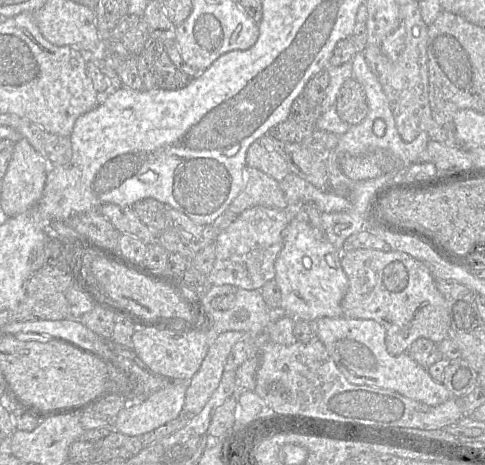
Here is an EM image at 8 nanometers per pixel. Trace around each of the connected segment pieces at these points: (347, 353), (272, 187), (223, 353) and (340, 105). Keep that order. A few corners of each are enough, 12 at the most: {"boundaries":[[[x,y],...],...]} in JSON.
{"boundaries":[[[375,320],[313,323],[350,383],[430,406],[451,398],[407,352],[388,353]],[[246,167],[246,185],[230,204],[238,216],[255,206],[287,209],[280,182]],[[245,332],[213,334],[188,381],[184,414],[198,414]],[[352,77],[335,107],[343,122],[361,123],[368,113],[362,85]]]}

